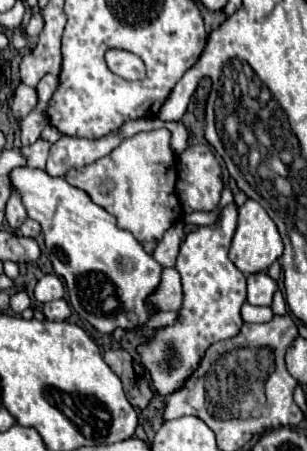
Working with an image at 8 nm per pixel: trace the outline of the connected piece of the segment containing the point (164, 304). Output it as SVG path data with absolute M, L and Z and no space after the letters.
M174 267L162 269L160 285L146 297L148 311L178 311L182 303L180 275Z

